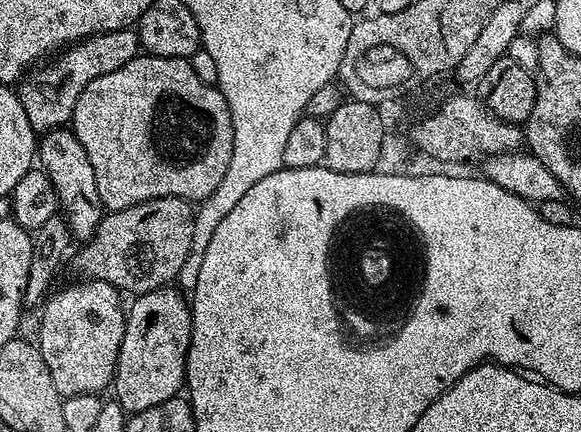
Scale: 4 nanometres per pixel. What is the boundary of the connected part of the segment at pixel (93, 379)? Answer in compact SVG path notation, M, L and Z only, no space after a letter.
M84 279L79 282L81 285L68 285L65 289L60 289L51 294L43 302L42 310L44 314L40 317L40 338L38 338L38 344L40 347L40 354L42 359L46 359L46 367L50 370L50 379L54 379L54 387L58 387L61 398L73 397L74 395L86 395L87 393L103 394L104 388L107 390L112 384L113 377L116 376L116 364L118 363L118 351L122 347L122 335L124 334L124 319L126 316L125 302L120 302L122 298L121 290L115 289L110 283L105 281L98 281L95 279Z

